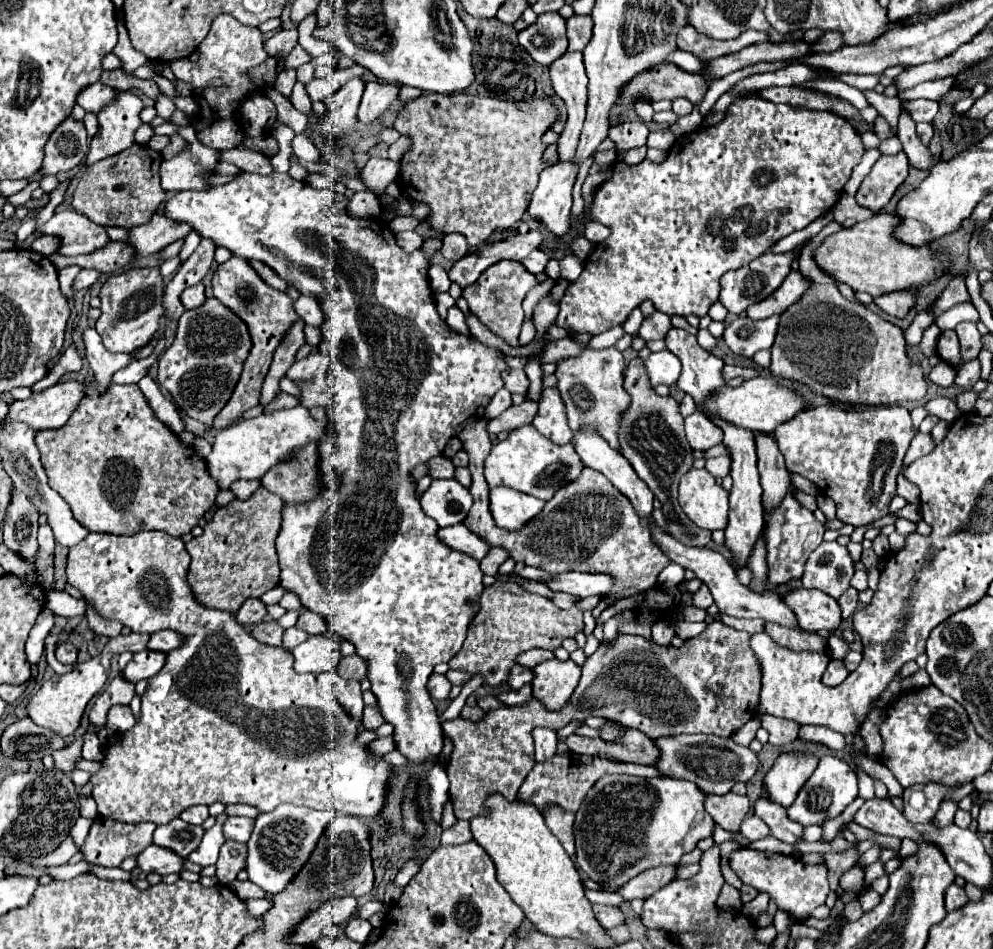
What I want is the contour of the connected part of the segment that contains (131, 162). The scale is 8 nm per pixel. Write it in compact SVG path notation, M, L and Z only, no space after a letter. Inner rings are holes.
M134 144L130 150L124 150L122 154L86 166L72 194L72 208L76 212L86 214L92 222L102 226L132 228L132 226L148 224L150 218L166 202L166 192L160 186L160 174L158 174L160 162L162 162L160 152Z

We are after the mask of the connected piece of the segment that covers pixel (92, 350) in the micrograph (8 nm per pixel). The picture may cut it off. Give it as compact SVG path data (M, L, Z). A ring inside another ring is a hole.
M86 328L84 344L86 344L86 360L90 362L90 368L94 372L96 392L106 394L108 388L112 386L114 372L128 366L132 362L132 358L130 358L130 354L110 354L102 346L102 338L94 328Z

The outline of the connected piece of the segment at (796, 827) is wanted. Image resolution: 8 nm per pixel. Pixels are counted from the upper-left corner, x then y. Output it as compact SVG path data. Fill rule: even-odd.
M758 798L754 804L754 814L768 824L768 828L772 830L772 836L776 836L778 840L788 844L800 842L802 826L788 818L784 806L778 806L768 798Z

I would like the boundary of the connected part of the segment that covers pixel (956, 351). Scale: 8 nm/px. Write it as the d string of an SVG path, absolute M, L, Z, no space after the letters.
M944 330L938 338L938 346L936 346L936 354L950 364L952 368L956 368L960 364L960 346L958 346L958 336L954 334L954 330Z

